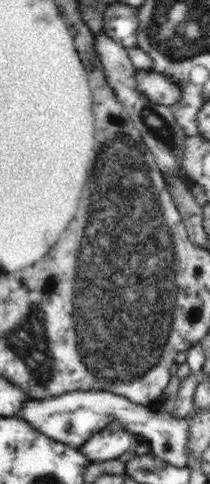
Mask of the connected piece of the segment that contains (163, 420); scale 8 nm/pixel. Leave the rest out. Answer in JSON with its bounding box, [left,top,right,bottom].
[18,390,190,468]

